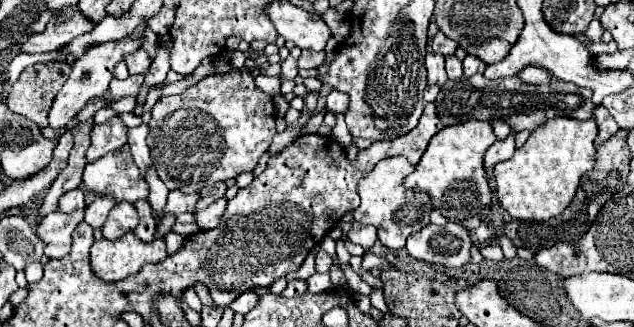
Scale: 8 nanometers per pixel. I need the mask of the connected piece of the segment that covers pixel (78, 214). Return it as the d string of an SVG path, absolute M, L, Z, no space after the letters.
M76 210L72 214L56 212L48 214L38 222L36 232L44 238L44 254L48 258L64 258L72 246L72 232L84 220L84 210Z

